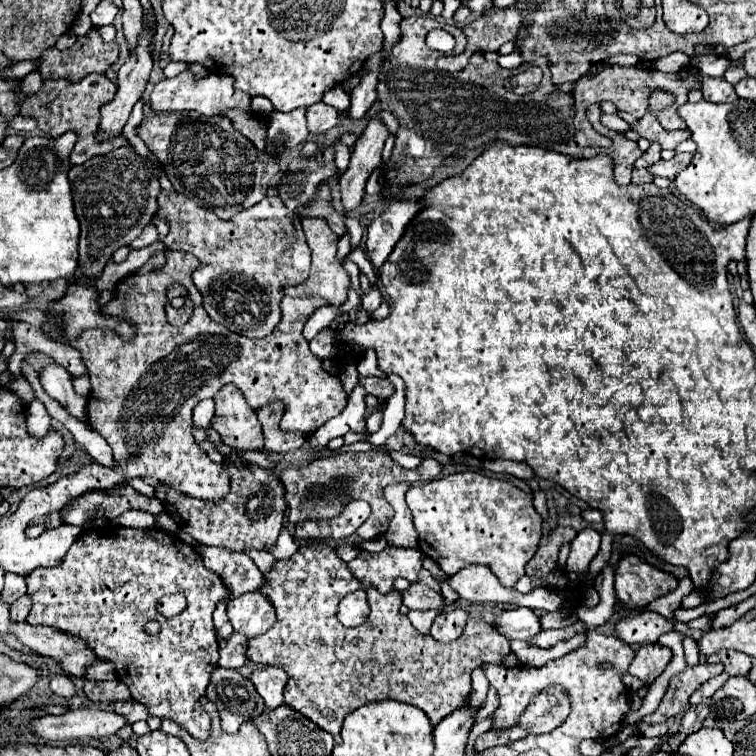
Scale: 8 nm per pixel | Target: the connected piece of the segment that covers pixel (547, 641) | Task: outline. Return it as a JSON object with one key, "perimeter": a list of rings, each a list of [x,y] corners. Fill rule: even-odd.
{"perimeter":[[[577,621],[575,625],[571,625],[571,627],[567,627],[567,629],[549,629],[549,631],[539,633],[539,635],[531,641],[531,645],[539,645],[539,647],[543,647],[543,649],[551,649],[551,647],[557,645],[559,641],[563,641],[563,639],[567,639],[567,637],[579,633],[579,631],[585,631],[585,625],[583,625],[581,621]]]}

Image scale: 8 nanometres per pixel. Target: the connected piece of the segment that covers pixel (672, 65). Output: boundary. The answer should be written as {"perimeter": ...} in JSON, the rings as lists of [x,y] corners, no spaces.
{"perimeter":[[[675,51],[675,53],[671,53],[671,55],[667,55],[667,57],[661,57],[661,59],[657,59],[655,61],[655,69],[659,69],[659,71],[677,71],[679,67],[687,67],[689,65],[689,55],[685,55],[685,53],[681,53],[681,51]]]}

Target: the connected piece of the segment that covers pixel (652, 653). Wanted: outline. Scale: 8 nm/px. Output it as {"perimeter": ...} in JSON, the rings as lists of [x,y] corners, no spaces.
{"perimeter":[[[659,643],[643,645],[637,651],[637,655],[629,667],[629,673],[639,677],[641,681],[645,681],[647,685],[651,685],[667,669],[671,657],[673,657],[673,651],[665,645],[659,645]]]}

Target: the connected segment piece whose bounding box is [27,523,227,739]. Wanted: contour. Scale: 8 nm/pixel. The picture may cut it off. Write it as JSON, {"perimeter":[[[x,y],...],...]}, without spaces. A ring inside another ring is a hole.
{"perimeter":[[[107,523],[103,527],[83,531],[57,567],[41,567],[29,573],[27,593],[33,599],[31,613],[27,615],[29,623],[43,623],[79,635],[89,643],[99,659],[115,663],[119,679],[129,687],[131,697],[147,707],[149,715],[159,719],[169,717],[185,727],[193,737],[207,739],[211,719],[199,699],[205,695],[211,671],[218,667],[217,633],[211,615],[215,605],[227,597],[227,589],[221,579],[203,565],[201,555],[191,545],[157,527],[129,529]],[[179,591],[187,599],[185,611],[171,619],[163,617],[155,603],[163,595]],[[149,619],[161,623],[161,631],[155,637],[145,633],[145,621]]]}

